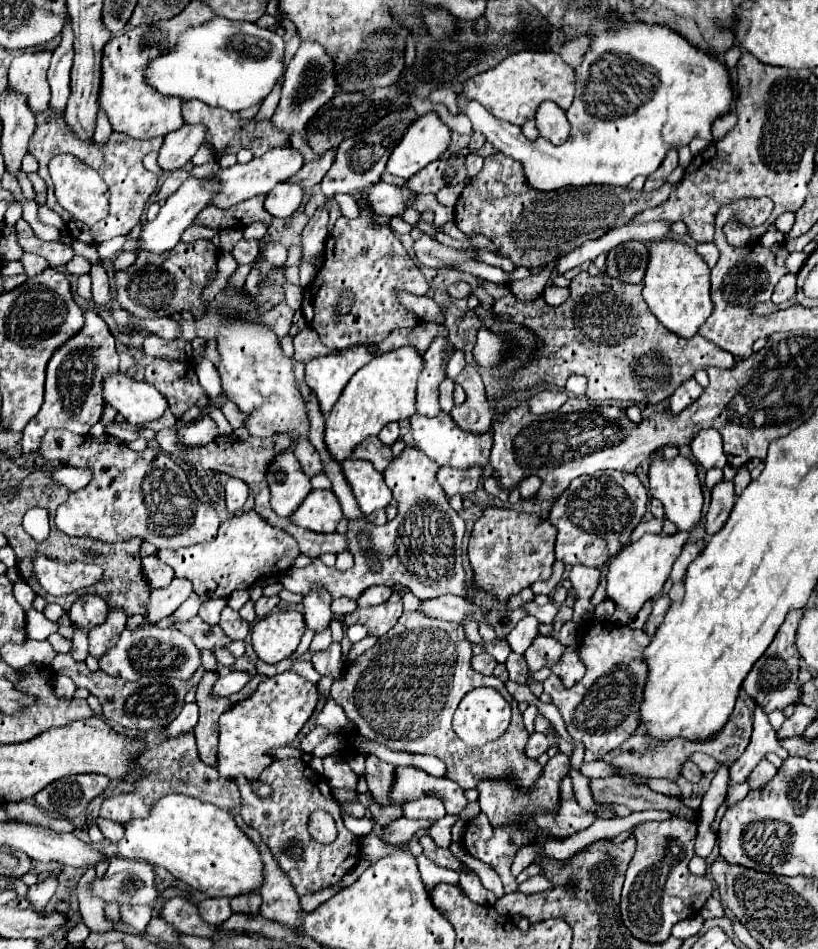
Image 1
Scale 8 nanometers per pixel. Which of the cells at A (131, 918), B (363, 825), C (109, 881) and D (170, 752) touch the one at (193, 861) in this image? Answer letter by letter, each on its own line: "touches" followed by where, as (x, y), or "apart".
A: apart
B: apart
C: touches (137, 860)
D: touches (183, 794)

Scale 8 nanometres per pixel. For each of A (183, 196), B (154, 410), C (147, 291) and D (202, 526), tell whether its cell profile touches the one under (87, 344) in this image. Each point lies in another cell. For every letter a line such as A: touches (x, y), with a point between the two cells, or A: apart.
A: apart
B: touches (100, 384)
C: apart
D: touches (61, 428)

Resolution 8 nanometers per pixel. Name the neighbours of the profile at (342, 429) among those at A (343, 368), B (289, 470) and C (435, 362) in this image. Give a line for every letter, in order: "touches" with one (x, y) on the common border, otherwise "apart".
A: touches (347, 383)
B: apart
C: touches (416, 385)

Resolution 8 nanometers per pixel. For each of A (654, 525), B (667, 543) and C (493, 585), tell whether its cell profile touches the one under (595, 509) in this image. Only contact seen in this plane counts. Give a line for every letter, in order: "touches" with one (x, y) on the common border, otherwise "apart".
A: touches (633, 530)
B: touches (618, 552)
C: touches (555, 537)

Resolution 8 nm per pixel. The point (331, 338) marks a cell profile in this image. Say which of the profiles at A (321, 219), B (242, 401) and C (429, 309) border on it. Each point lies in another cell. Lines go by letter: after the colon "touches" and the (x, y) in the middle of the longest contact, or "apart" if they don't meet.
A: touches (324, 243)
B: apart
C: touches (406, 305)

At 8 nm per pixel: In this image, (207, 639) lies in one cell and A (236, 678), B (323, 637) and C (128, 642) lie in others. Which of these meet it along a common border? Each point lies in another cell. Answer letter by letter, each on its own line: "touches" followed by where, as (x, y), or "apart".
A: apart
B: apart
C: touches (187, 636)

